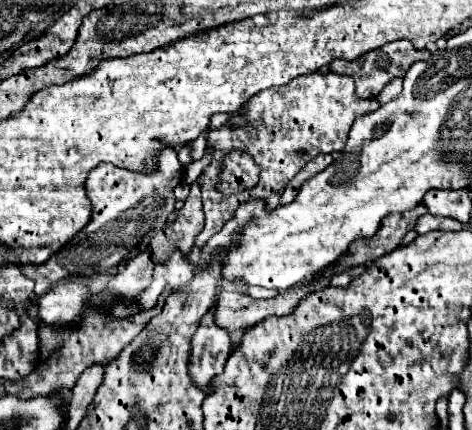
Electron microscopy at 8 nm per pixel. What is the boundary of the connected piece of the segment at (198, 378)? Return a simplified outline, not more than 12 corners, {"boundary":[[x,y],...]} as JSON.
{"boundary":[[214,305],[190,343],[188,373],[198,389],[224,371],[230,333],[216,325]]}

